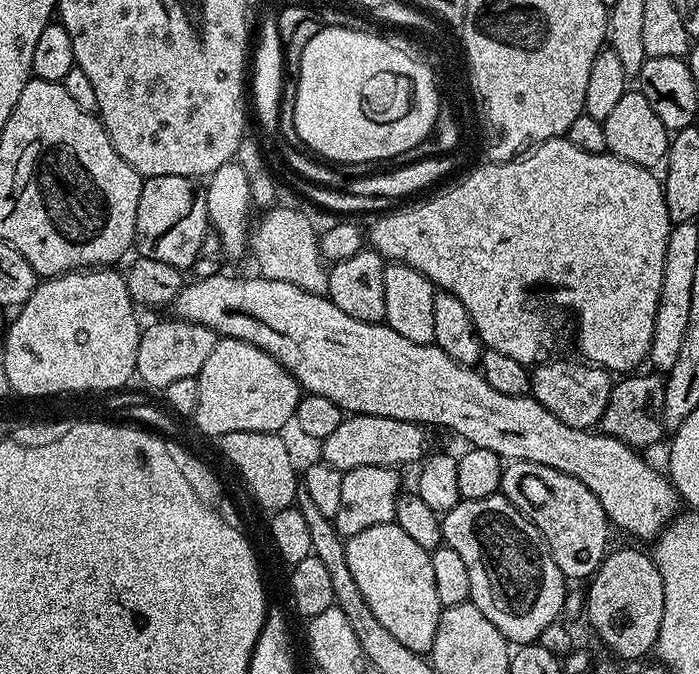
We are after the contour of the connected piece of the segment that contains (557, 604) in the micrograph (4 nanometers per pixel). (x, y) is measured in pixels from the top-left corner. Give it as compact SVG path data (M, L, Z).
M502 494L461 500L443 513L440 535L447 547L458 550L466 571L470 574L470 603L478 606L494 626L513 645L531 644L552 623L561 619L566 595L566 578L558 570L544 536Z

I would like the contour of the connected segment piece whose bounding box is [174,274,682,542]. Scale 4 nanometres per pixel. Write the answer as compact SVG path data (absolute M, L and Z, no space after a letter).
M217 274L210 277L193 279L193 284L192 281L185 283L184 289L178 294L174 305L174 311L176 311L175 315L179 317L179 319L189 320L195 324L206 326L211 332L215 332L217 337L223 338L229 336L235 340L250 342L254 346L258 346L258 350L262 350L266 354L273 356L276 361L295 378L305 393L313 396L321 396L322 398L330 398L330 402L334 402L338 407L344 409L345 413L355 414L357 416L398 418L399 420L414 422L421 426L433 424L436 428L449 428L452 432L458 432L462 439L468 440L464 442L467 442L471 447L481 448L482 450L494 450L494 454L498 454L501 460L505 462L511 462L513 460L538 462L542 466L550 466L562 474L570 474L570 478L578 478L578 482L582 482L582 486L586 486L586 490L590 490L590 494L594 494L598 498L598 502L602 502L602 510L608 515L609 521L611 521L615 527L617 524L622 531L629 532L630 535L637 536L640 540L648 540L648 542L655 541L656 537L676 519L678 513L681 511L682 501L680 495L676 493L676 487L672 485L671 479L669 479L661 469L660 473L658 469L651 468L651 466L640 457L643 455L641 455L637 449L631 448L629 444L623 444L623 442L613 436L605 436L604 433L599 430L566 426L566 422L562 422L557 416L550 414L550 410L546 410L546 406L539 404L536 397L531 394L519 396L518 398L510 398L510 394L502 394L499 390L494 390L494 386L490 386L490 382L486 382L486 378L480 375L475 367L459 364L454 358L450 358L450 354L446 354L446 350L442 350L434 342L430 344L410 342L410 338L402 338L402 334L398 334L398 330L394 330L389 324L383 322L371 324L370 322L362 322L358 318L350 318L350 314L346 314L346 310L338 310L338 306L334 306L334 302L329 300L327 295L307 292L298 286L294 286L290 282L268 280L265 276L259 274L253 276L254 277L224 276L224 274Z

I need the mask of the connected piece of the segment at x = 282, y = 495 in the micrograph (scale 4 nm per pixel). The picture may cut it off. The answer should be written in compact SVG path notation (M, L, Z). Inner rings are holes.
M235 432L219 437L218 444L224 456L236 467L238 475L244 479L248 492L269 513L293 507L298 468L292 465L292 452L283 440L283 435L275 432Z

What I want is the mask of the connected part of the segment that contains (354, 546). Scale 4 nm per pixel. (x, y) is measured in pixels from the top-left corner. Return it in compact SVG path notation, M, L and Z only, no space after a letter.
M395 522L370 526L370 530L362 530L362 534L347 537L344 548L350 573L375 618L378 618L382 626L390 630L390 634L398 638L403 646L421 654L431 653L441 607L438 590L434 587L434 566L429 549L418 546L418 542L414 542L414 538L410 538L410 534L406 534L406 530L399 528Z

